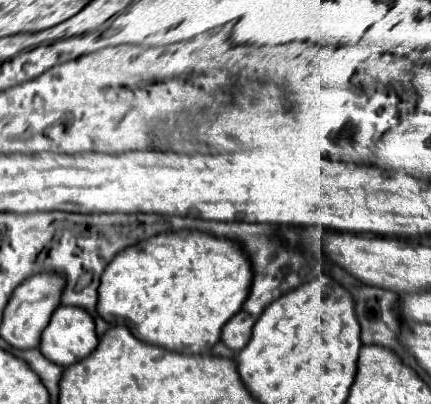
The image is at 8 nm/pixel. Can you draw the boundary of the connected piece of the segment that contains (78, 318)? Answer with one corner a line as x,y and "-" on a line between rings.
58,306
42,332
40,352
58,366
86,358
98,344
92,316
76,306

